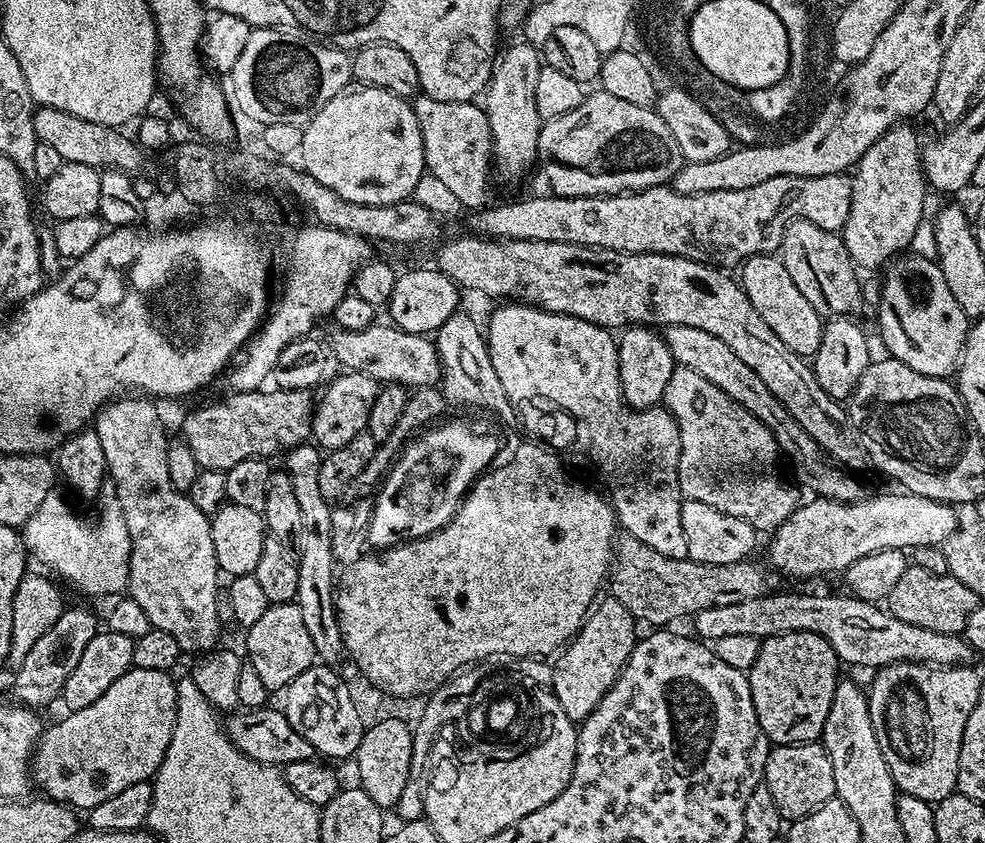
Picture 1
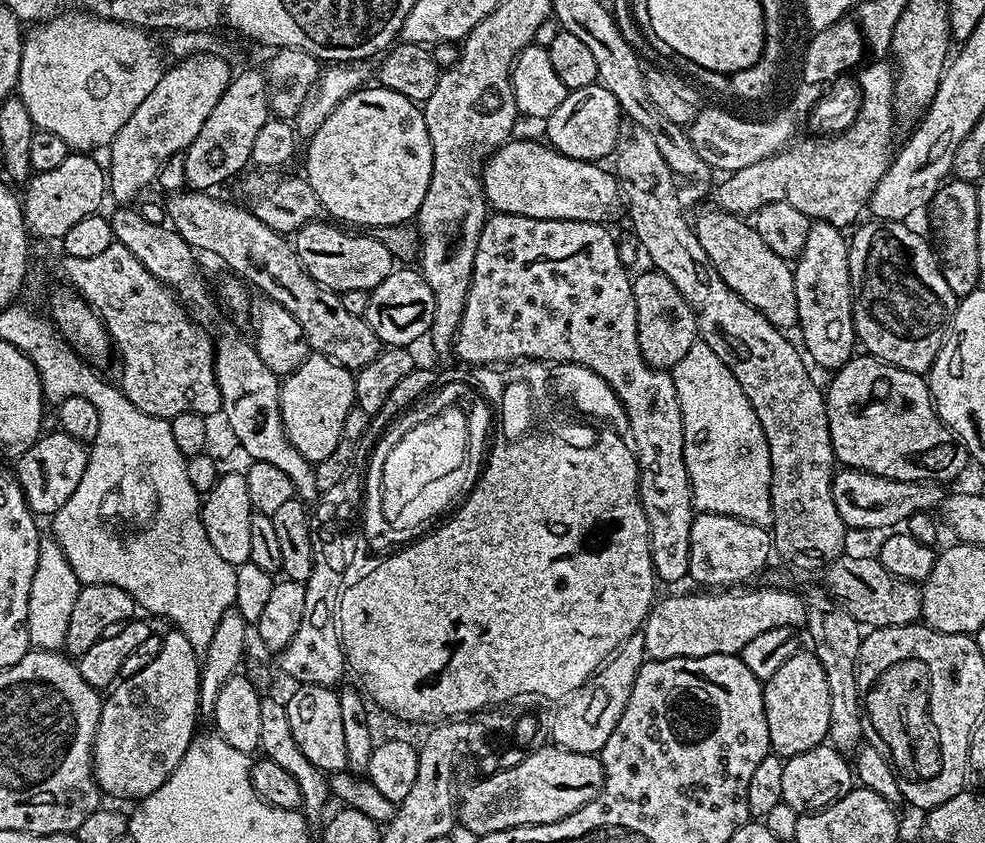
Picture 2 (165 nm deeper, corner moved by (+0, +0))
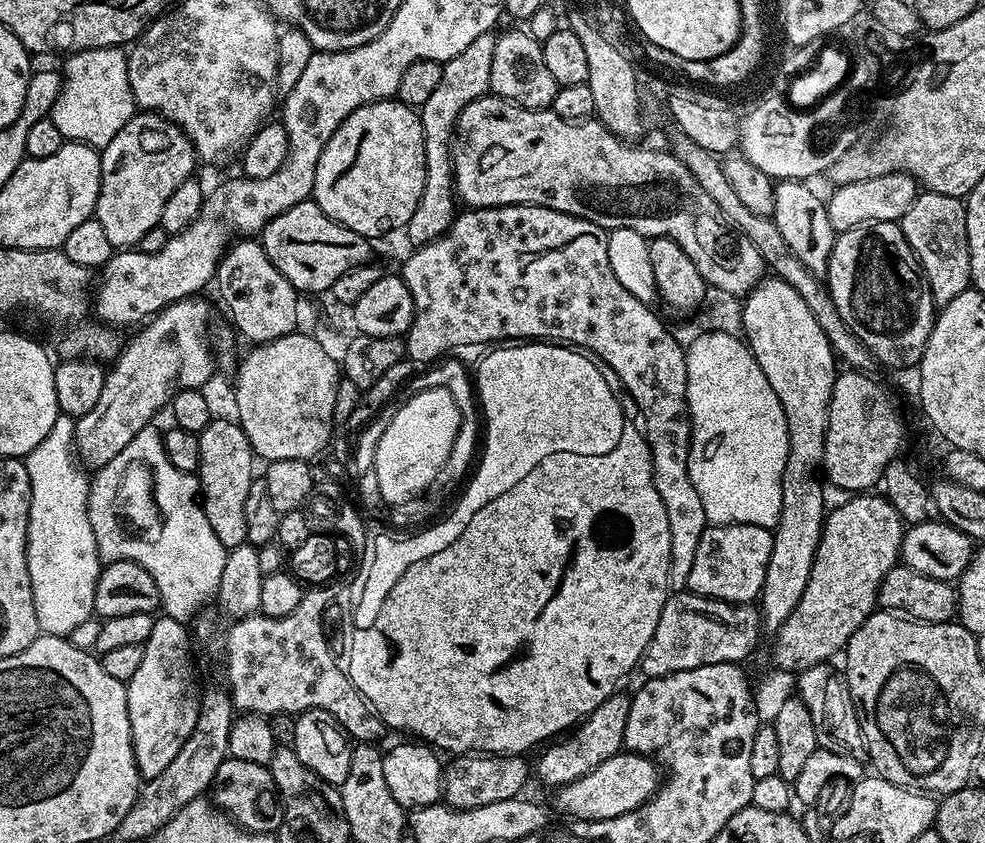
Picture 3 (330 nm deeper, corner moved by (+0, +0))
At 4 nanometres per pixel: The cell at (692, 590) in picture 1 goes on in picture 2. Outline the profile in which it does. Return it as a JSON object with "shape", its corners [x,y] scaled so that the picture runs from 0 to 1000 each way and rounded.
{"shape":[[[855,657],[846,669],[836,675],[836,696],[849,715],[875,743],[903,745],[909,740],[929,740],[935,734],[934,698],[922,688],[912,686],[895,671],[888,658],[861,660]]]}

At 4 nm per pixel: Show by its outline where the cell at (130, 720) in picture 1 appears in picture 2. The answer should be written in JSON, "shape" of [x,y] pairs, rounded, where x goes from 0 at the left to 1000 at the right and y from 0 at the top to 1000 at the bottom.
{"shape":[[[182,747],[163,758],[160,781],[152,785],[140,800],[125,803],[105,827],[102,836],[102,851],[99,852],[99,866],[93,886],[93,918],[97,922],[97,930],[102,934],[107,945],[119,944],[122,949],[134,949],[141,951],[146,945],[156,942],[173,918],[185,904],[191,886],[195,884],[200,872],[199,849],[203,843],[203,790],[205,783],[193,766],[193,757]]]}

